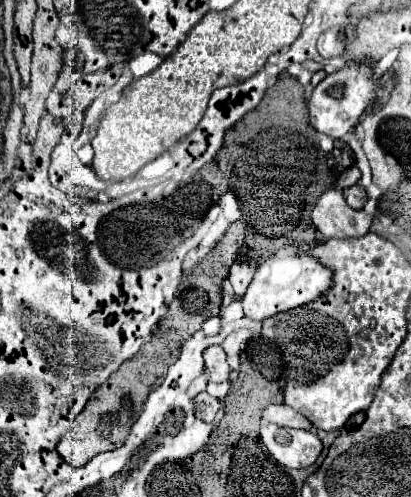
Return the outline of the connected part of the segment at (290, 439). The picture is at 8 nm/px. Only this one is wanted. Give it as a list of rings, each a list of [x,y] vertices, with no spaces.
[[[276,424],[262,426],[262,442],[284,468],[308,468],[322,452],[322,442],[314,432],[278,428]]]

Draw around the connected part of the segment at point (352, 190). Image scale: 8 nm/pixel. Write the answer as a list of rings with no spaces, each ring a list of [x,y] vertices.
[[[350,186],[350,188],[346,188],[344,190],[344,198],[346,198],[346,202],[352,206],[352,208],[364,208],[364,204],[366,204],[366,190],[362,188],[362,186]]]

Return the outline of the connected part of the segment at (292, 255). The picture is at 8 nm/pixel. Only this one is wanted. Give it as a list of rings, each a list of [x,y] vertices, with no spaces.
[[[286,246],[276,250],[272,256],[268,256],[256,270],[244,298],[244,314],[252,320],[264,320],[278,312],[292,310],[296,306],[304,306],[308,302],[314,302],[320,298],[320,294],[326,294],[332,288],[332,268],[322,266],[316,258],[310,258],[308,252],[300,252],[294,246]]]

